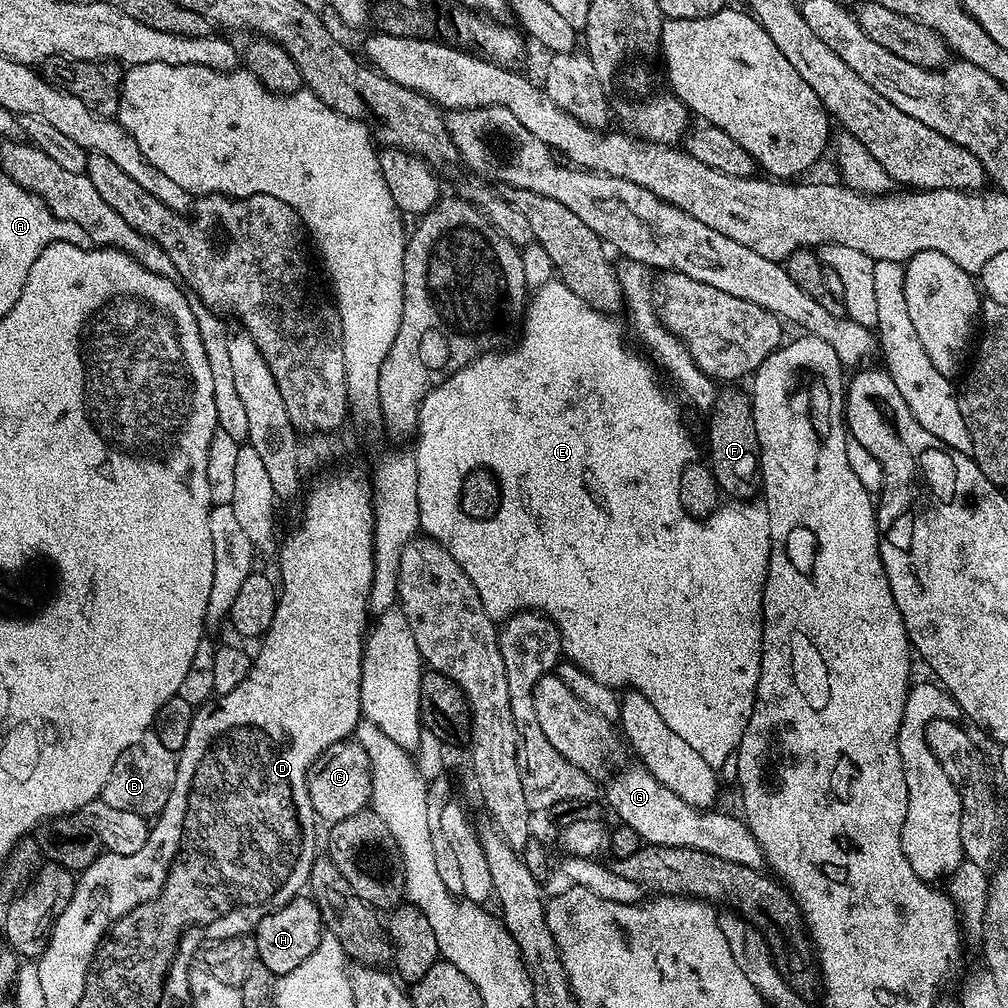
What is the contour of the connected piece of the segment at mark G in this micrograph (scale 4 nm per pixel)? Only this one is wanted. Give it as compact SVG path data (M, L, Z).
M642 766L620 772L608 784L608 804L616 811L616 820L633 828L645 845L657 844L667 848L697 848L726 862L763 869L766 861L754 834L743 819L735 820L717 810L697 810L690 807L674 790L666 790L654 774Z

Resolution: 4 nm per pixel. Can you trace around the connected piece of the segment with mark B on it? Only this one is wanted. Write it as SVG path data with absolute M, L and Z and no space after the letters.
M152 730L145 732L134 746L120 755L118 762L114 762L114 770L110 770L110 778L104 783L102 799L117 810L130 811L145 818L159 817L170 798L170 790L174 790L177 759L177 753L166 750Z

